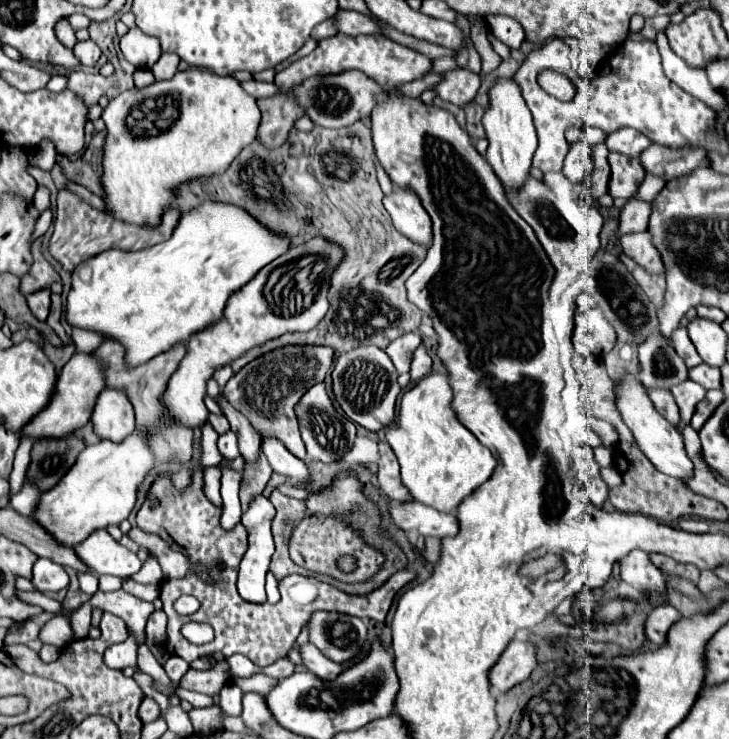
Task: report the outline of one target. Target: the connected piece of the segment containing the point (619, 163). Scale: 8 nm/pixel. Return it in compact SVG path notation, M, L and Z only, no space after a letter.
M610 151L608 161L612 167L608 193L612 197L624 197L624 199L634 197L646 177L646 169L642 167L642 161L638 157L626 157L618 151Z

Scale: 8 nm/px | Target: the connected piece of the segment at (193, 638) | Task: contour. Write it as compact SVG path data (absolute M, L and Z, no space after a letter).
M186 623L183 625L181 633L188 641L197 645L211 642L214 639L212 627L205 623Z

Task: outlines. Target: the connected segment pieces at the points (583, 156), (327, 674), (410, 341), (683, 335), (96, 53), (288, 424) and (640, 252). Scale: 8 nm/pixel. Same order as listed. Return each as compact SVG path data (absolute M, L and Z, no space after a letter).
M578 141L574 145L570 145L570 151L564 159L564 169L562 173L566 175L566 179L574 185L584 183L586 175L588 175L588 167L590 167L590 149L584 141Z
M312 643L302 645L300 655L302 655L302 659L304 659L306 669L312 671L316 677L320 677L320 679L324 679L324 681L332 681L332 679L336 679L336 677L344 671L342 665L338 665L338 663L330 661L328 657L324 657L324 655L318 651L318 647L314 647Z
M404 333L402 337L398 337L396 341L392 341L388 347L386 347L386 353L390 355L392 363L396 365L396 369L400 373L406 373L410 369L410 363L412 363L412 355L416 351L416 347L422 343L420 339L420 333Z
M678 327L674 333L672 333L672 343L674 343L674 349L678 351L678 355L684 359L684 363L688 367L694 367L698 363L702 363L702 357L698 355L694 343L690 341L688 337L688 331L684 327Z
M92 39L80 41L80 43L76 43L76 47L74 47L74 55L78 57L78 61L80 61L82 65L94 67L96 61L100 59L100 47L98 47Z
M286 345L280 349L274 349L270 353L264 353L256 357L252 363L244 365L234 377L224 385L222 393L228 397L228 401L242 411L254 429L260 435L274 435L282 439L282 443L288 447L290 453L294 453L298 459L306 457L304 441L300 437L298 419L294 415L294 405L300 401L300 397L318 381L324 381L324 375L332 367L334 351L326 345Z
M650 231L622 235L620 245L622 245L626 255L630 255L638 265L646 267L648 271L664 271L660 251L652 243L652 233Z

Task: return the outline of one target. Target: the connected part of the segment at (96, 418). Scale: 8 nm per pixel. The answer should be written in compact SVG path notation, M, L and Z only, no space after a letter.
M104 389L98 395L94 413L92 413L94 433L100 439L122 441L136 429L134 425L134 409L128 397L116 389Z

